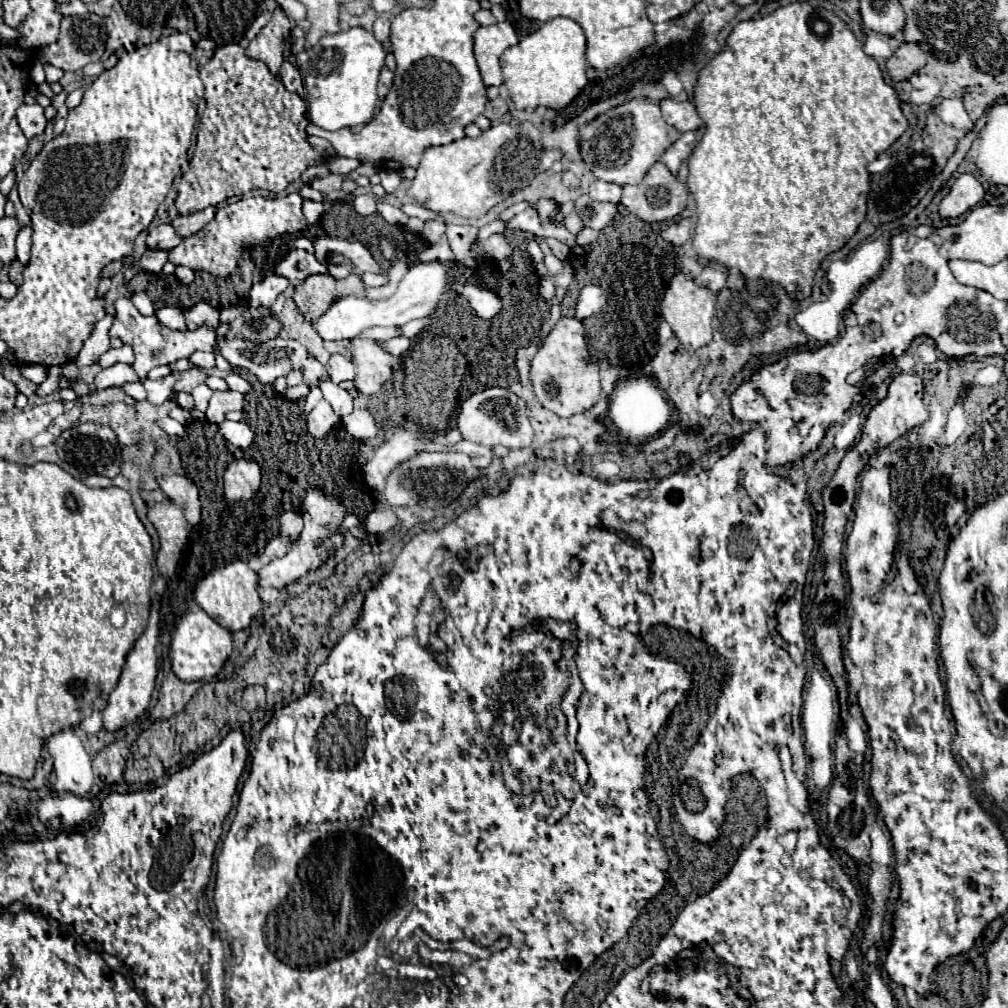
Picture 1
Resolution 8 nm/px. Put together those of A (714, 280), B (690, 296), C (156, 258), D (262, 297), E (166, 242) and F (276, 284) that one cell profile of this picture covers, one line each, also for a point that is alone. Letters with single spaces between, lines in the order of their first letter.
A
B
C
D F
E

